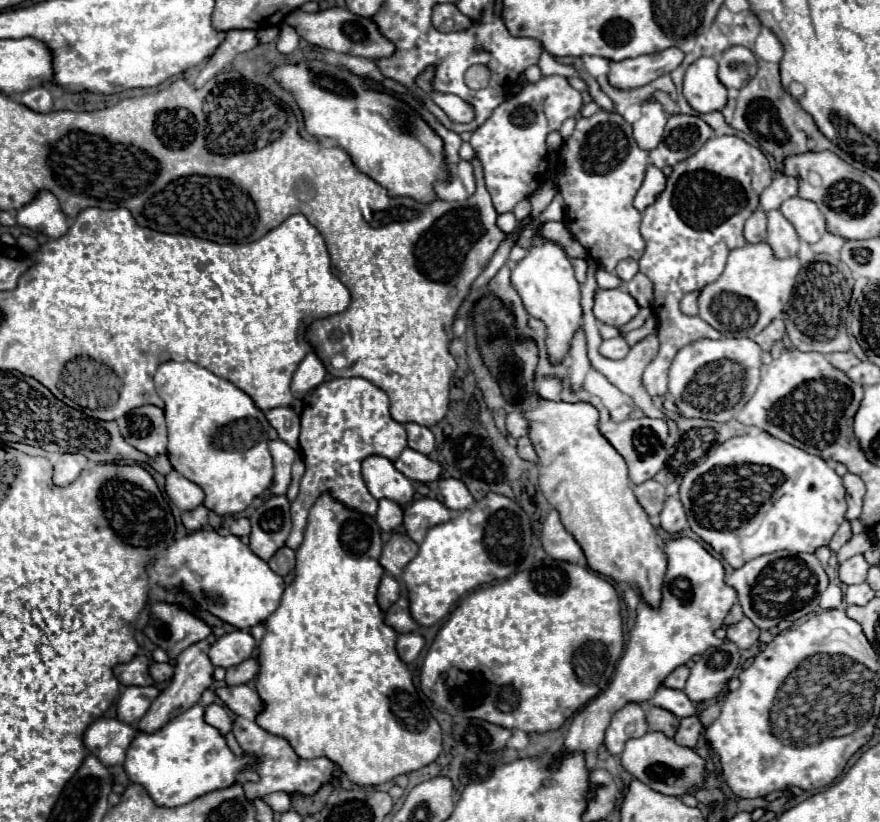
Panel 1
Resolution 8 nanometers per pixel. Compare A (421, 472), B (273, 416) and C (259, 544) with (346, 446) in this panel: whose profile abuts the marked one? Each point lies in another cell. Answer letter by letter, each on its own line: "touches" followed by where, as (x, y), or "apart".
A: touches (400, 453)
B: touches (299, 432)
C: touches (291, 524)

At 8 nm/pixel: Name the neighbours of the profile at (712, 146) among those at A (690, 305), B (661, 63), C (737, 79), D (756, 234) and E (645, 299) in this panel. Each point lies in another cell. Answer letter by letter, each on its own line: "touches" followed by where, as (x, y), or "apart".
A: touches (680, 303)
B: apart
C: apart
D: touches (745, 224)
E: touches (652, 286)

